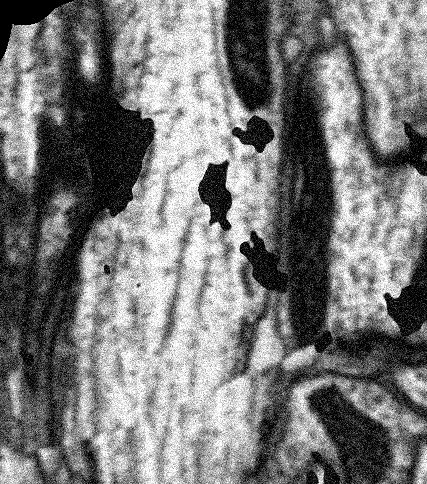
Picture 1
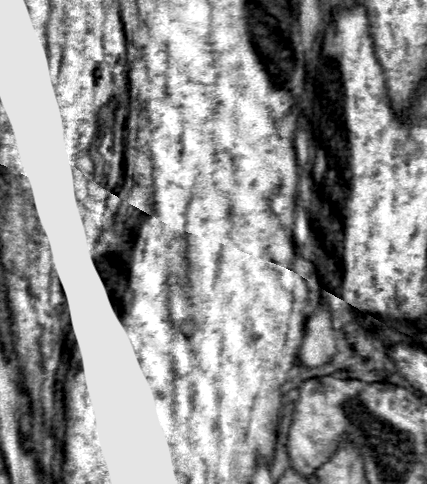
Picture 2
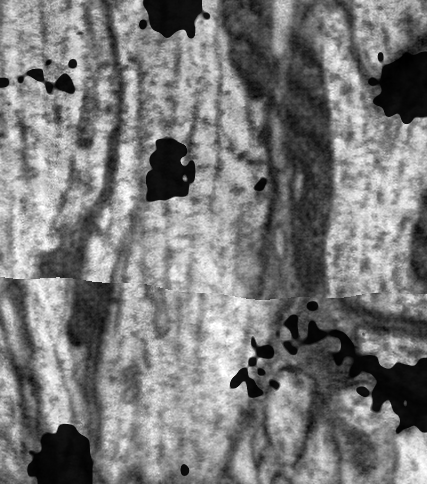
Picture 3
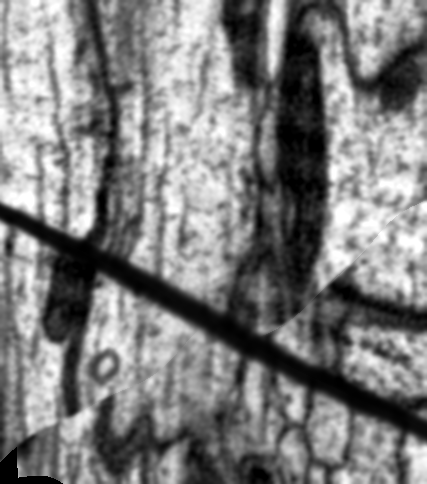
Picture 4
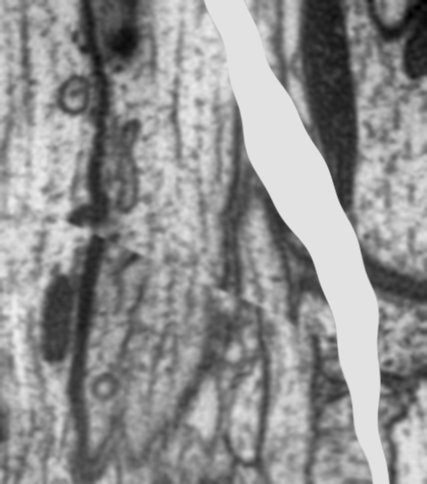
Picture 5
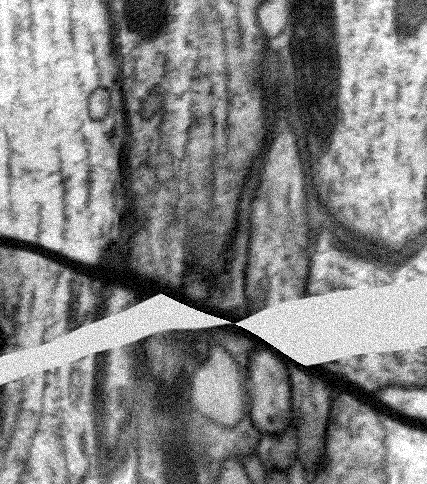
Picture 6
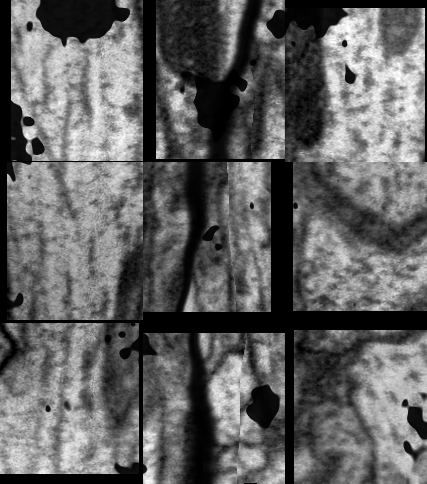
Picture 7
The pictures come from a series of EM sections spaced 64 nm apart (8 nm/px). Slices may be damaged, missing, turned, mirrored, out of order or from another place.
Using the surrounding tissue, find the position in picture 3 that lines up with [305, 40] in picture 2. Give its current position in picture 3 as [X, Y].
[281, 55]

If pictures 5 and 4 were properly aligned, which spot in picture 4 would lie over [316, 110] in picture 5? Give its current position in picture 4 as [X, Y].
[282, 150]

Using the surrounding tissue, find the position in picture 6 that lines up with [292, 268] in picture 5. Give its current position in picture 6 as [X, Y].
[312, 242]

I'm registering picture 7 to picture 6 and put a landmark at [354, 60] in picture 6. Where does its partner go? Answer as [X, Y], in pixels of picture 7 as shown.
[342, 88]

